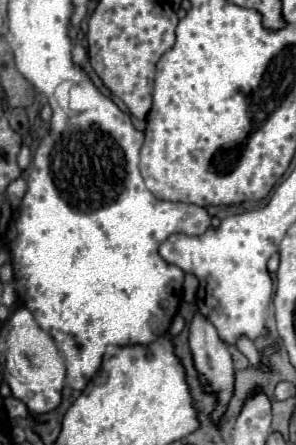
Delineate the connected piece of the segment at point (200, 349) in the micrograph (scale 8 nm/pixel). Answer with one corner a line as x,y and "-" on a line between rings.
197,312
197,314
193,316
193,320
191,320
189,326
191,326
191,328
189,328
189,332
191,332
191,342
189,342
189,346
191,346
191,350
193,350
195,368
197,368
197,372
201,374
201,380
203,380
205,388
207,388
209,392
217,392
217,394
219,394
219,406
217,406
217,410
215,410
213,416
211,416
211,418
217,422
217,420
223,416
223,412
225,412
225,408
227,408
227,404
229,404
229,400
231,400
233,380
235,380
233,360
231,360
231,354
229,354
225,342
219,338
215,326
213,326
203,314

